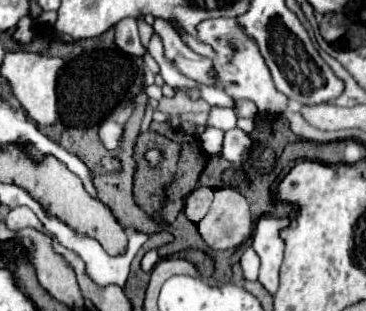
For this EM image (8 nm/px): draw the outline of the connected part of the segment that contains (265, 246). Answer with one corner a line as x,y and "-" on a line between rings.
262,215
254,227
252,233
252,249
258,253
262,265
260,265
260,275
258,281
266,287
268,293
276,293
278,289
278,269
282,265
282,255
284,255
284,239
280,237
282,229
290,225
292,217
270,217

